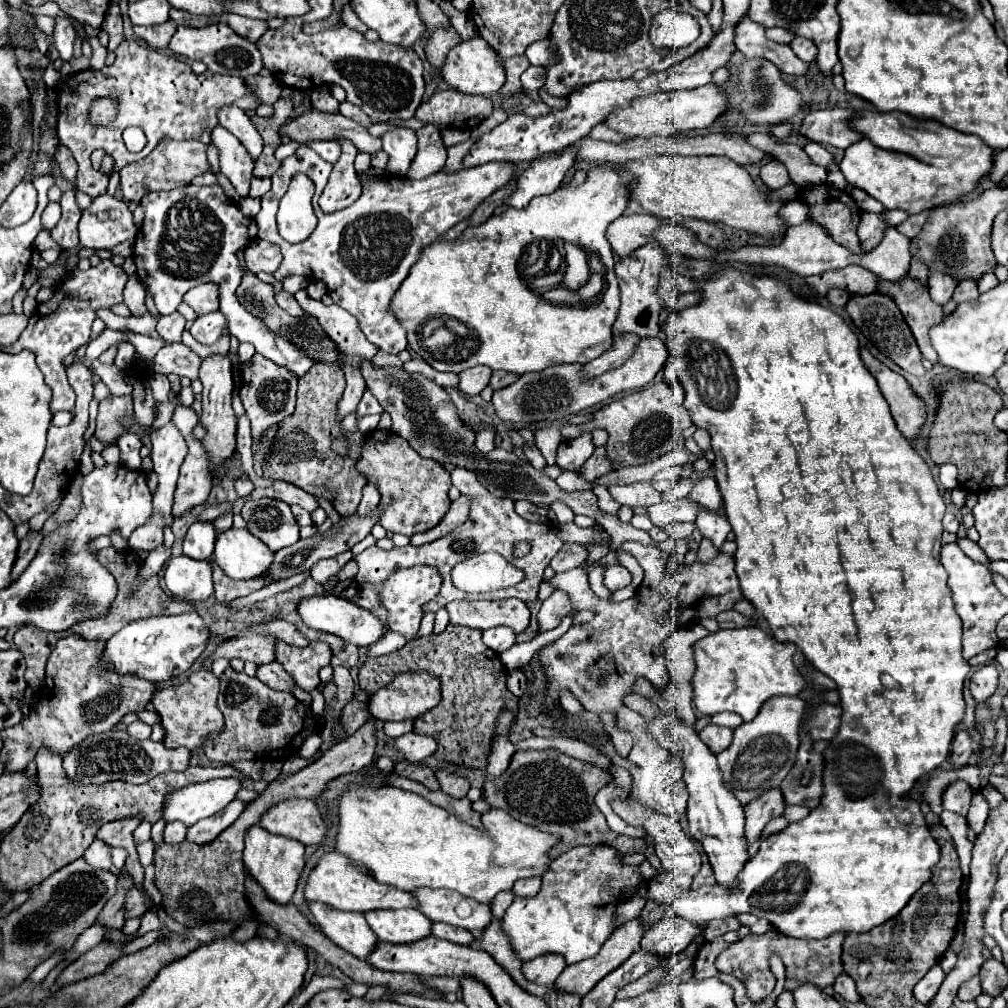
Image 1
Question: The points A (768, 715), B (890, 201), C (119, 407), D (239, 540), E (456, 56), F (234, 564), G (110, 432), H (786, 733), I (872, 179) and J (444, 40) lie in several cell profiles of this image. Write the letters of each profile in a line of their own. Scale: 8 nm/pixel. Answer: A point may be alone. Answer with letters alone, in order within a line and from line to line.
A H
B I
C G
D F
E
J

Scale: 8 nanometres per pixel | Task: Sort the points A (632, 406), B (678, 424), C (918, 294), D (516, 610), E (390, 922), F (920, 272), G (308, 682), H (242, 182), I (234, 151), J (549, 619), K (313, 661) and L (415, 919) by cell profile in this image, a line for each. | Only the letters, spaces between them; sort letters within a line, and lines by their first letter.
A B
C
D
E L
F
G K
H I
J

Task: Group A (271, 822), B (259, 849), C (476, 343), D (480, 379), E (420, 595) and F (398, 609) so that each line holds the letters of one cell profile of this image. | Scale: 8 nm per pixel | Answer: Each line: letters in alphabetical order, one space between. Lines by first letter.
A
B
C
D
E F

